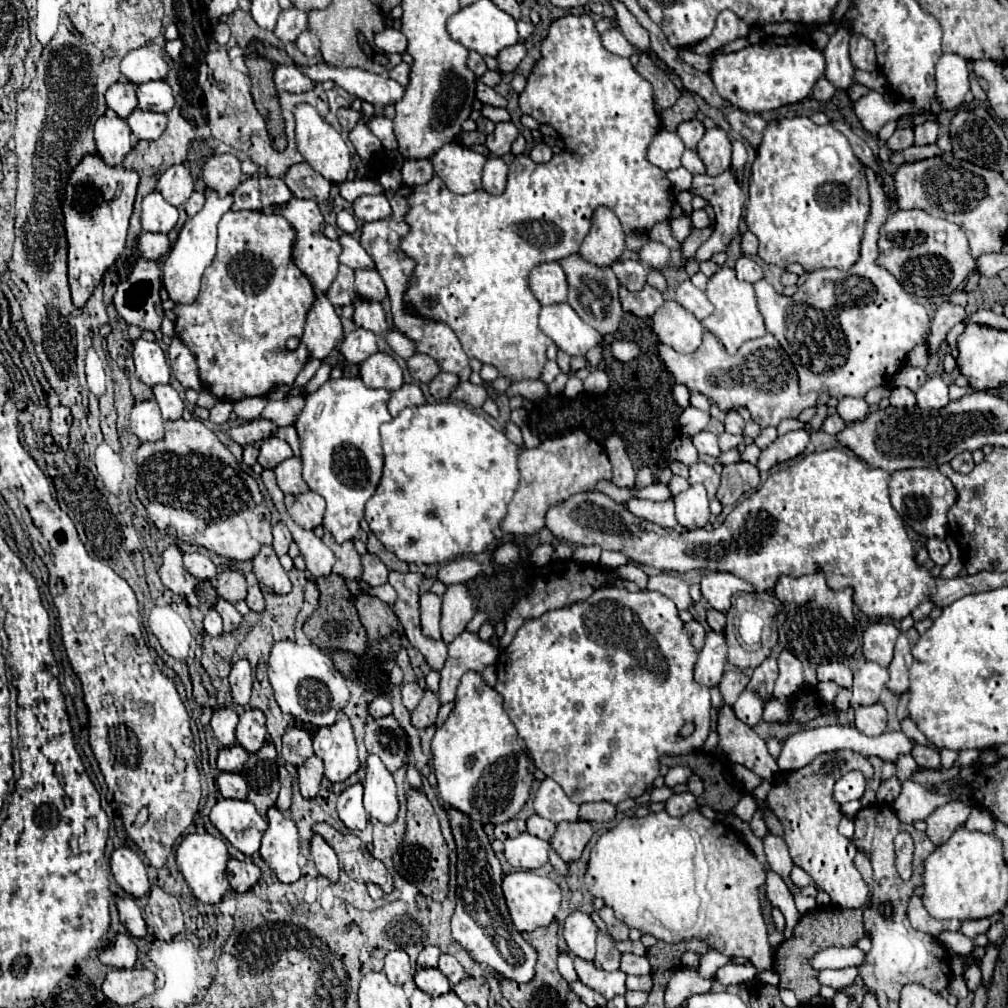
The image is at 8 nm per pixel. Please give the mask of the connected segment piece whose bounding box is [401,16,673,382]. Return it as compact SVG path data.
M589 16L555 20L541 52L543 58L535 64L525 90L519 94L519 106L523 114L554 127L571 152L561 152L547 164L537 164L526 154L516 156L509 166L507 188L501 196L489 196L485 190L459 196L449 192L439 176L422 186L409 186L409 210L405 214L409 234L401 240L401 250L415 260L413 278L409 278L405 292L405 310L433 322L445 322L457 334L469 358L495 366L499 376L509 382L539 380L547 362L547 344L551 344L537 324L541 304L529 290L531 268L539 262L553 262L575 254L589 232L597 206L611 208L625 232L649 230L655 222L669 220L673 206L671 184L665 172L645 160L647 146L661 126L653 106L653 90L635 72L629 58L603 48Z

